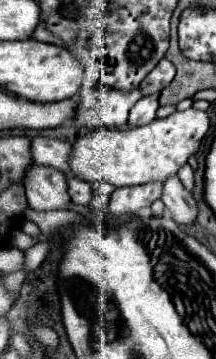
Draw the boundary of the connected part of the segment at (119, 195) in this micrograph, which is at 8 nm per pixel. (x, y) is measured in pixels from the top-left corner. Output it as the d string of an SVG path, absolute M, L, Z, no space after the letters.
M141 184L139 188L115 188L111 194L109 214L125 216L135 214L141 208L149 208L151 202L161 198L161 184Z

